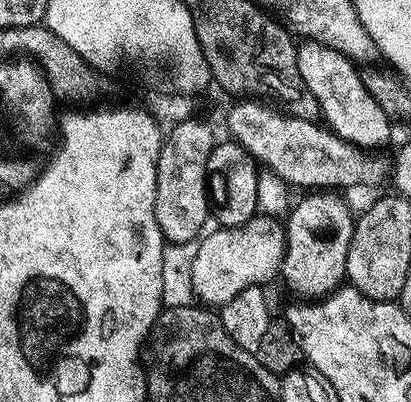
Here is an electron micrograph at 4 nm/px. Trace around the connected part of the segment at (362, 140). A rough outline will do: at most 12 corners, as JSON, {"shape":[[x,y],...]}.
{"shape":[[324,40],[297,45],[299,75],[335,136],[389,137],[362,70]]}

